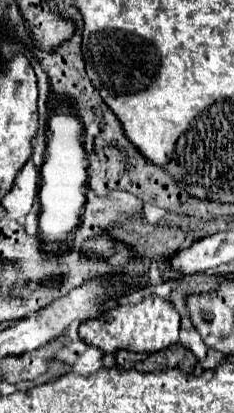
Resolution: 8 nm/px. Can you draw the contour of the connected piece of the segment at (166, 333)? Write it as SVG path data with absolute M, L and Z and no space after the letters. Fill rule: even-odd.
M145 295L135 305L117 305L105 311L101 319L93 319L93 323L81 323L79 337L89 345L99 347L103 353L115 353L117 349L129 349L135 353L153 353L167 349L179 341L179 313L173 305L157 295Z

